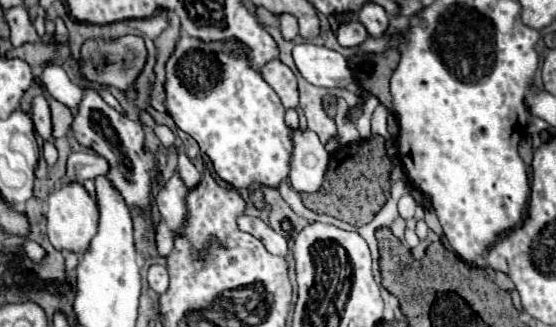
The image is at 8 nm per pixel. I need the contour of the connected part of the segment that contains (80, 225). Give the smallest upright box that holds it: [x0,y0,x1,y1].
[46,183,98,255]

